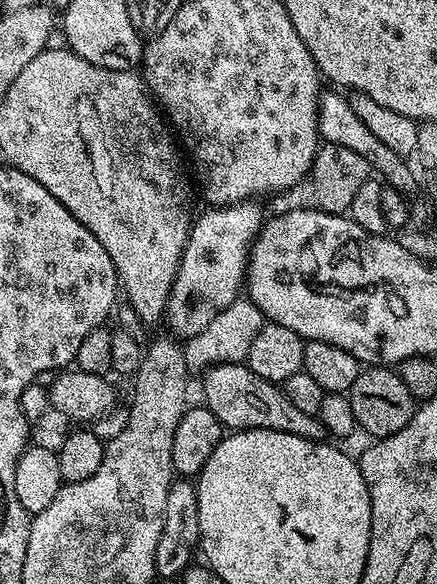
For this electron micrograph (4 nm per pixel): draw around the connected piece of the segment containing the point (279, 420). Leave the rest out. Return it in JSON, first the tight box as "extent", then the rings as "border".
{"extent":[202,363,326,440],"border":[[[247,363],[214,364],[203,373],[202,379],[204,379],[203,407],[209,408],[214,414],[214,418],[218,418],[218,422],[224,425],[225,429],[241,432],[251,428],[254,430],[278,430],[307,440],[325,439],[326,433],[319,416],[311,416],[302,410],[298,410],[298,406],[294,406],[294,402],[290,402],[290,398],[284,393],[281,385],[272,384],[266,378],[258,378],[258,374],[254,374],[254,370],[250,370]]]}

